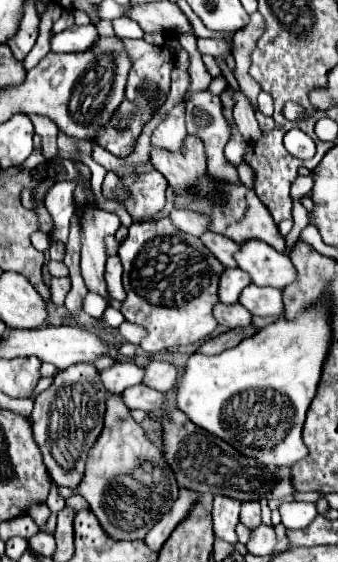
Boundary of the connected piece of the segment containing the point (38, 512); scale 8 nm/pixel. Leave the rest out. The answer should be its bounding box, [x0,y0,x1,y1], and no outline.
[31,503,49,531]

